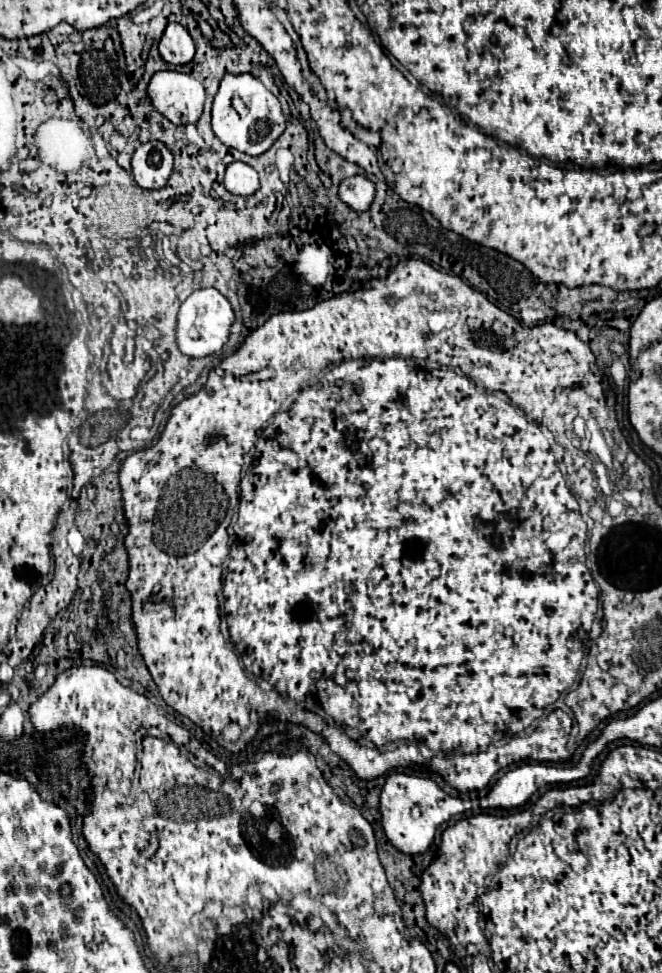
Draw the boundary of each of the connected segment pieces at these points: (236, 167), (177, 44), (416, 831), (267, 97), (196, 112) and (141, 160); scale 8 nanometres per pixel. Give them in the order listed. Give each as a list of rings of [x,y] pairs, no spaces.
[[[234,162],[226,168],[224,186],[230,194],[250,196],[260,188],[260,182],[258,182],[258,174],[254,168],[250,168],[244,162]]]
[[[168,24],[160,40],[160,56],[172,66],[188,64],[194,58],[194,42],[180,24]]]
[[[392,772],[386,778],[386,784],[380,794],[380,814],[382,814],[384,832],[392,842],[392,846],[406,856],[418,856],[428,852],[434,842],[434,834],[438,826],[448,822],[454,814],[462,814],[468,810],[472,810],[470,800],[452,798],[444,794],[430,778],[408,776],[402,772]]]
[[[226,74],[222,78],[212,104],[212,130],[222,144],[236,148],[248,156],[260,156],[278,140],[284,128],[286,120],[282,116],[278,98],[270,90],[266,90],[266,86],[258,78],[250,74]]]
[[[164,70],[154,74],[148,86],[152,106],[172,124],[196,124],[204,110],[204,86],[184,72]]]
[[[148,142],[132,156],[132,174],[142,190],[160,190],[172,174],[172,154],[162,142]]]

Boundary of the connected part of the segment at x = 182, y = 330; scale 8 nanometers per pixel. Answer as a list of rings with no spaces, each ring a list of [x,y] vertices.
[[[202,288],[192,292],[180,306],[178,326],[176,326],[176,344],[178,350],[190,358],[204,358],[222,350],[228,340],[228,330],[234,320],[230,302],[214,288]]]

